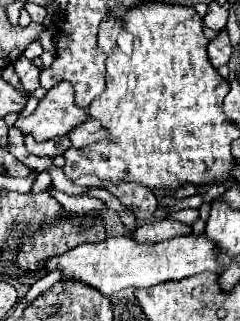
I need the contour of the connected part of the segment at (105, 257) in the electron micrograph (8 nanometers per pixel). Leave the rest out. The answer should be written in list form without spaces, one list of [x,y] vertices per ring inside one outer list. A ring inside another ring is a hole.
[[[205,234],[201,236],[177,236],[159,244],[141,244],[135,242],[131,236],[115,236],[107,238],[99,244],[83,244],[67,254],[61,254],[59,258],[47,260],[47,270],[61,270],[63,278],[81,280],[87,286],[97,288],[101,294],[111,296],[113,292],[119,292],[123,288],[151,288],[161,282],[169,280],[183,280],[193,274],[211,270],[221,274],[223,264],[217,260],[219,248],[215,242],[211,242]]]

